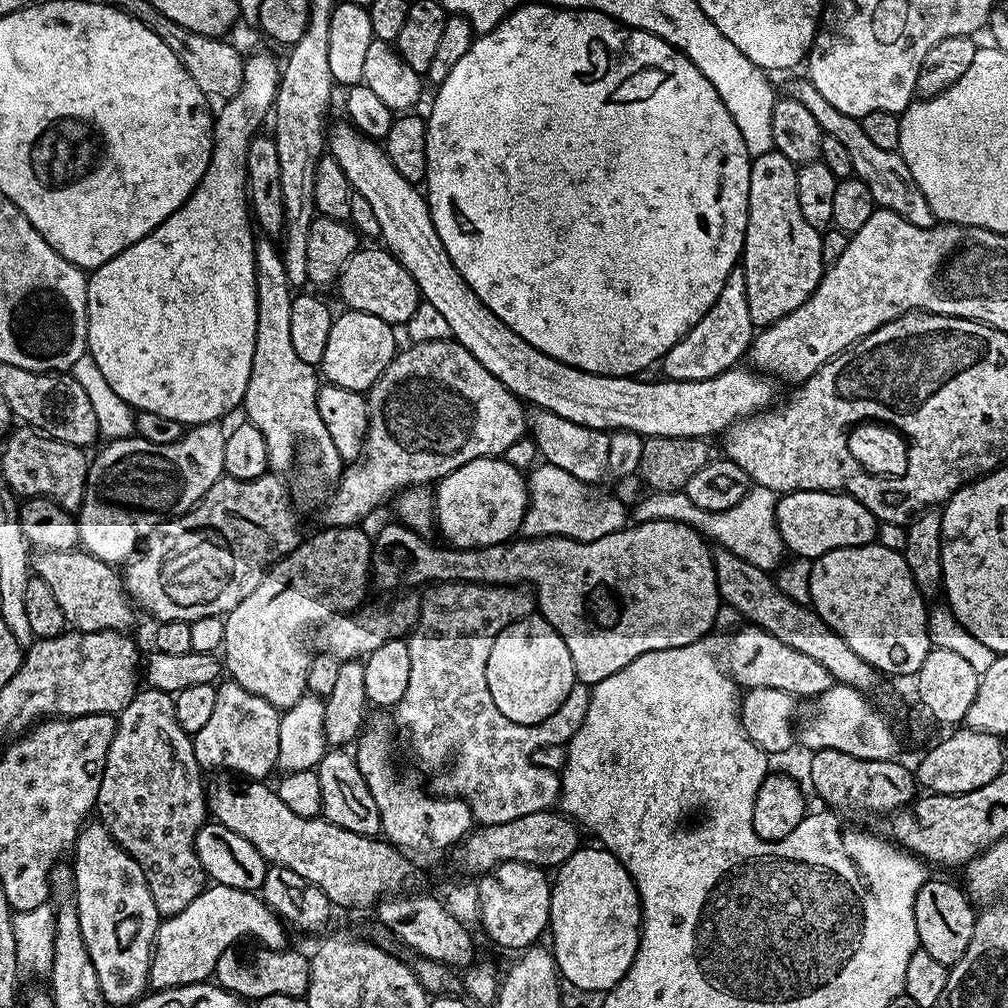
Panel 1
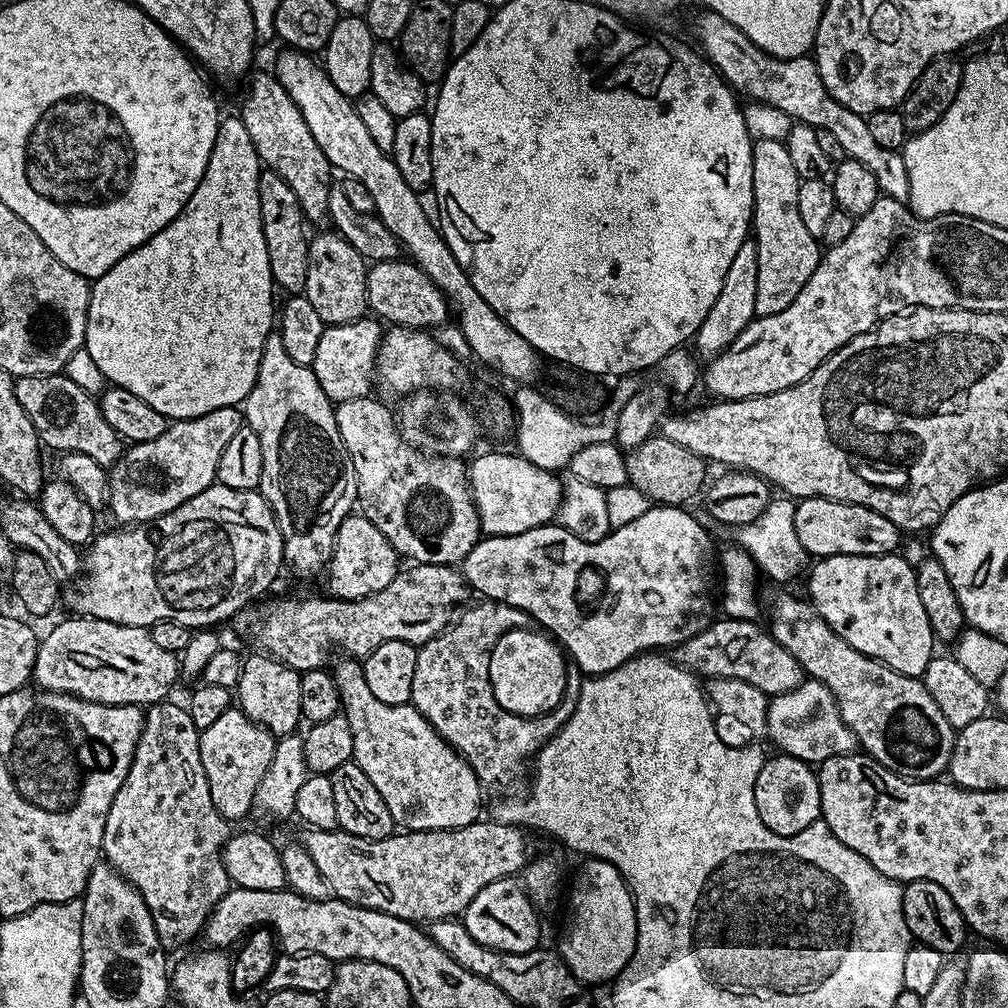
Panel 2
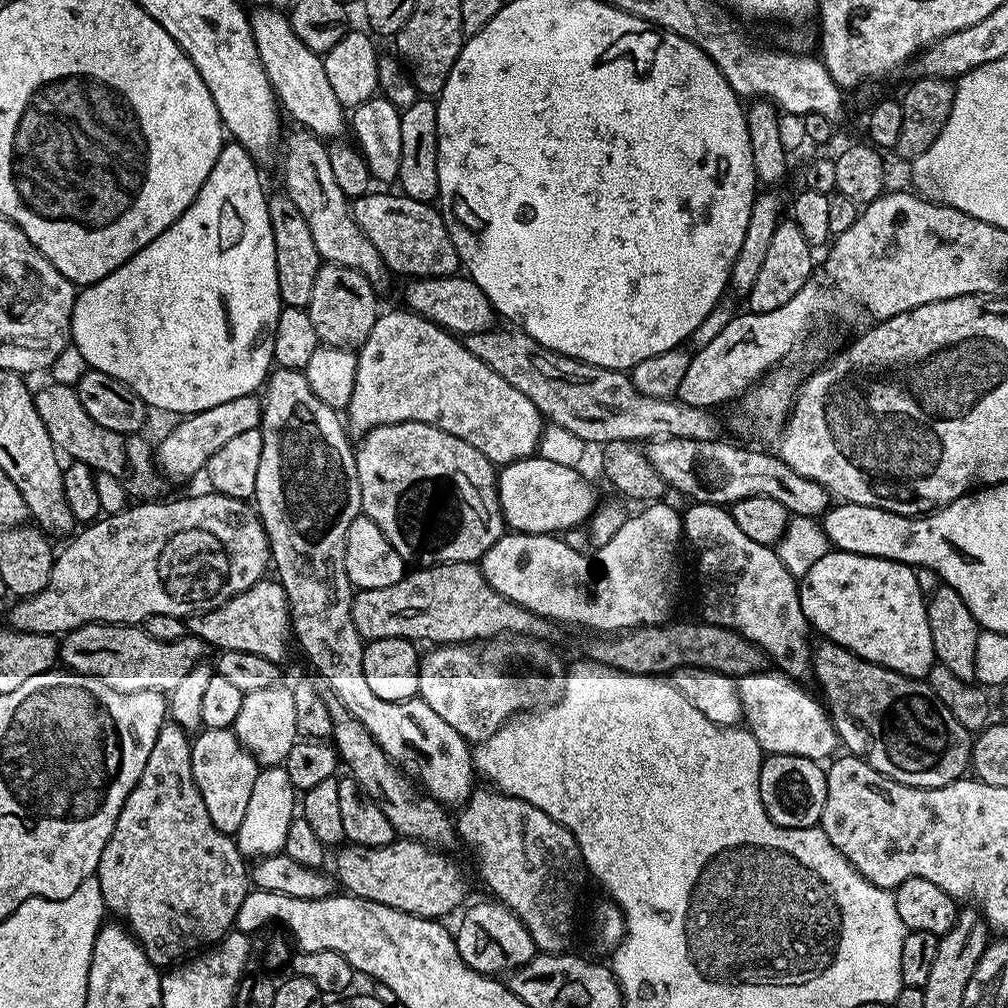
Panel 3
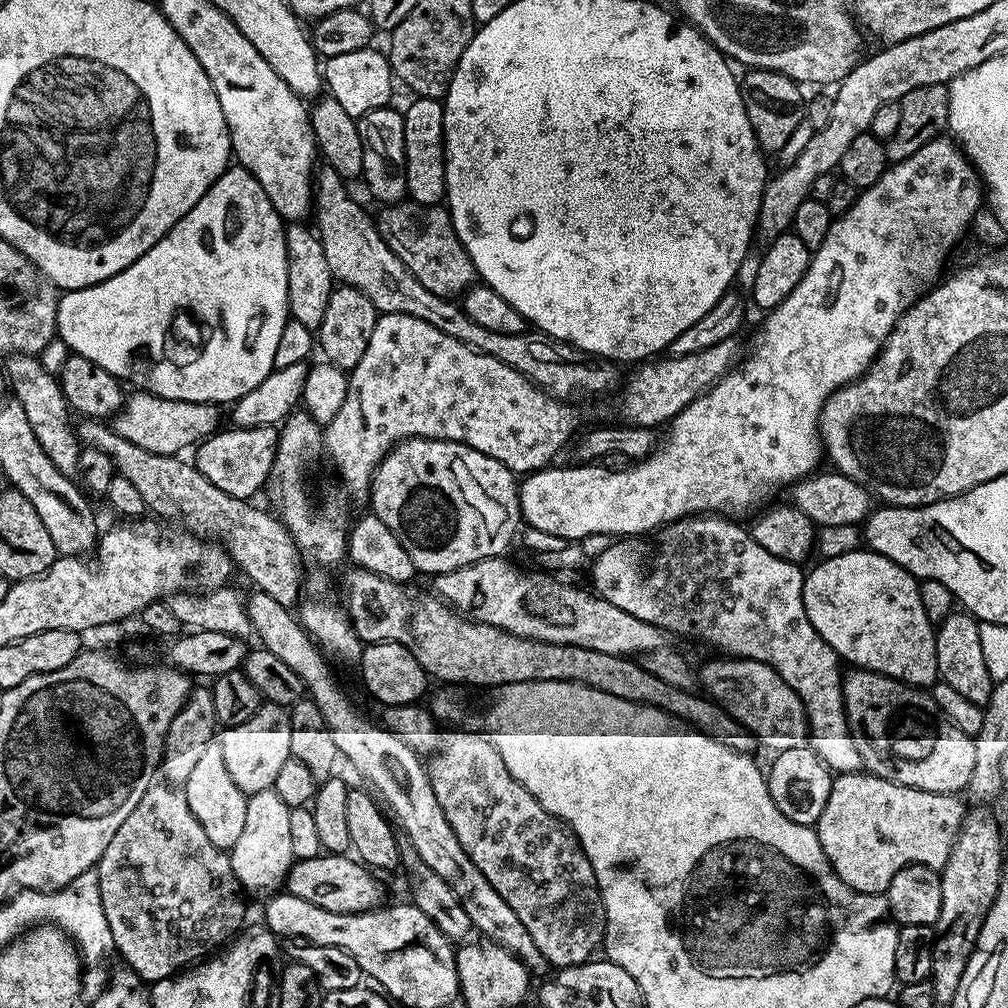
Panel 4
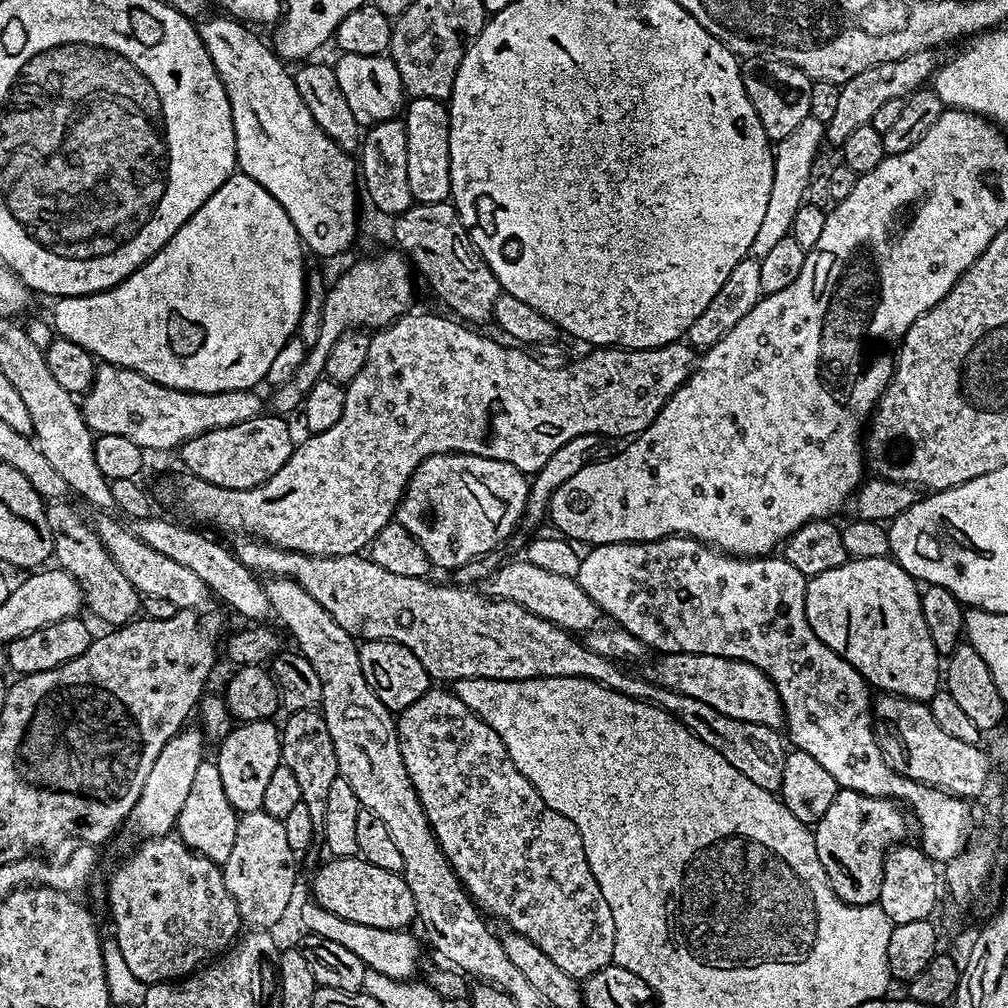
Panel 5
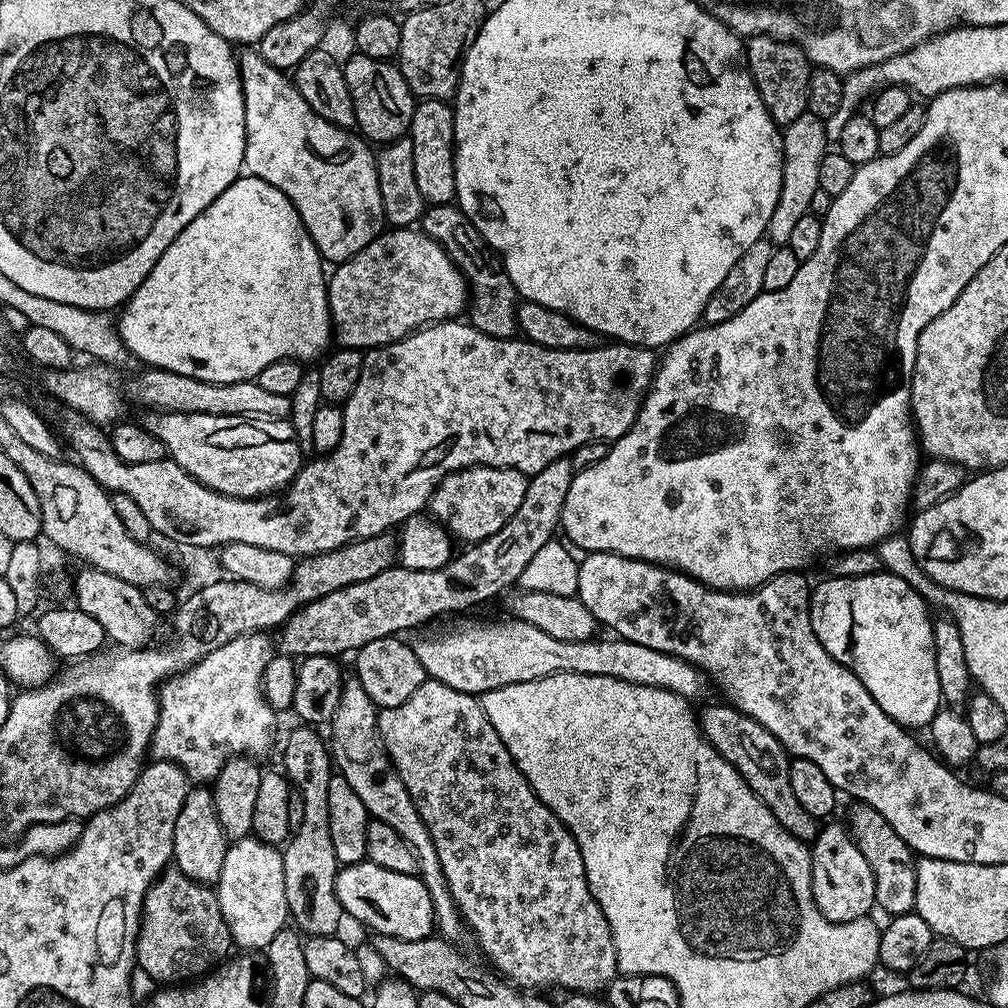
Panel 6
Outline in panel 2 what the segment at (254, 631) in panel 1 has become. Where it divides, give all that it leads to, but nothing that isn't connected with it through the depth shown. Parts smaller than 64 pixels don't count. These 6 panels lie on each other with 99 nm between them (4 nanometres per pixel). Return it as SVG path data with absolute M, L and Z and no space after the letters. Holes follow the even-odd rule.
M353 514L346 517L342 526L338 526L338 534L334 538L332 557L329 558L326 569L327 595L338 600L357 600L378 594L378 590L383 590L385 586L390 586L390 582L394 582L396 573L401 568L401 557L390 546L386 534L382 534L382 530L378 530L370 518ZM255 654L243 661L240 677L234 689L240 711L256 724L261 724L273 736L290 736L302 724L300 673L263 654Z

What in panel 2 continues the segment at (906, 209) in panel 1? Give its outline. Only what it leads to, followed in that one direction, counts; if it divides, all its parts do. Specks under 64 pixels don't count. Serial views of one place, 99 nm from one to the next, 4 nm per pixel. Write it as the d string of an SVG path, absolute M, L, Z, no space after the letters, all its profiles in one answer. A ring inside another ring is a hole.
M700 10L696 16L696 40L706 59L737 93L745 92L752 96L748 98L753 101L774 106L791 116L793 121L808 124L814 129L830 130L830 134L838 138L845 157L862 162L862 166L874 174L883 195L907 201L908 175L903 155L878 146L870 134L867 119L854 110L846 110L842 102L829 94L816 69L815 59L799 56L783 60L772 56L754 46L754 42L750 42L750 38L746 38L746 34L742 34L742 30L738 30L732 22L726 22L722 14L707 10Z

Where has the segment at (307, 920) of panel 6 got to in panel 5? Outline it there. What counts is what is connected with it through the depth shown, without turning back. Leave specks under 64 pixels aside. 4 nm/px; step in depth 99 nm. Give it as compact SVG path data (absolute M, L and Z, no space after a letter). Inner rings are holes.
M307 708L288 712L286 718L288 721L280 728L280 758L294 773L300 791L300 802L305 803L310 810L314 824L320 826L323 825L326 814L326 797L330 795L330 785L340 774L334 742L330 739L330 730L319 711Z

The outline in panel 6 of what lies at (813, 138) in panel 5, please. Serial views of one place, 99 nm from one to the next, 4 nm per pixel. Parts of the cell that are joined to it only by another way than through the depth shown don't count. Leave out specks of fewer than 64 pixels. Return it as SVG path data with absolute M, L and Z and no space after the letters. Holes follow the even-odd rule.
M810 111L803 112L794 122L790 122L783 129L784 137L784 165L782 166L782 192L778 194L778 206L774 206L774 214L770 214L770 222L766 233L767 239L773 245L787 245L790 233L795 224L803 216L809 215L808 207L814 190L818 190L818 166L822 166L824 153L829 151L829 125L819 120Z

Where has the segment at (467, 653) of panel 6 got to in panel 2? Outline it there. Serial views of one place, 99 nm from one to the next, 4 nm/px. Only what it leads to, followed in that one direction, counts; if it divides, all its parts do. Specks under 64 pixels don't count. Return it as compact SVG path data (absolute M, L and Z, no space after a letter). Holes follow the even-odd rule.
M806 678L794 690L771 697L768 702L767 739L777 744L779 751L806 763L818 766L831 756L846 756L857 751L856 736L842 722L834 694L822 682Z

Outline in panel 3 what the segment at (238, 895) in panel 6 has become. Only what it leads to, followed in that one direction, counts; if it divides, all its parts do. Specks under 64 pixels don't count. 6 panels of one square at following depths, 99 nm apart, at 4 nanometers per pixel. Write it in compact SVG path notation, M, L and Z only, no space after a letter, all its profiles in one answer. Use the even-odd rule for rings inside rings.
M264 766L257 771L254 791L246 805L246 818L234 833L234 839L246 858L263 858L283 853L286 832L298 812L298 792L292 787L290 774L282 766Z

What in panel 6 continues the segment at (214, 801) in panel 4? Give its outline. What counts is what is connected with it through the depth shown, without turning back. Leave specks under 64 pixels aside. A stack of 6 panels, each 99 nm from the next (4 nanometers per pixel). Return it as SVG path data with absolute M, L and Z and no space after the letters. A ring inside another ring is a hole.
M189 787L186 802L182 802L182 810L178 810L178 822L174 822L172 858L175 867L199 884L215 885L222 874L222 862L226 862L229 843L222 830L222 822L218 822L218 814L214 810L211 787Z

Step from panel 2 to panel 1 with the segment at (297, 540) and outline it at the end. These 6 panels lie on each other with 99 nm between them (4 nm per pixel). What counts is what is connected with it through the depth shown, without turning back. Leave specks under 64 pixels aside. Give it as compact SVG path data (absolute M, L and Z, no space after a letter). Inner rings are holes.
M268 238L256 241L256 301L258 302L258 326L254 334L254 362L250 370L250 382L246 386L246 394L242 401L242 412L245 412L247 423L256 424L262 430L262 438L266 438L268 451L268 467L288 486L289 497L297 509L316 508L327 505L336 490L343 474L346 462L334 447L334 441L326 430L326 422L322 422L322 414L318 414L318 398L316 391L321 381L313 365L302 362L294 351L294 342L290 338L290 306L294 289L286 278L286 266L279 247L271 244Z

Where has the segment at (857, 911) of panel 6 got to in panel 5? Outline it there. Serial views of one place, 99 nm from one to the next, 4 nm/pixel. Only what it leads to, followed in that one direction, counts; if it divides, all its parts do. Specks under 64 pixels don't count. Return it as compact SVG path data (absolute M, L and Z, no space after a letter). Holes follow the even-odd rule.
M840 788L837 791L834 802L830 802L830 807L826 809L826 814L822 814L822 818L814 825L814 835L818 862L822 862L822 870L826 870L830 886L834 894L842 898L842 902L874 904L879 901L884 877L884 853L905 839L904 831L907 830L908 824L910 828L909 817L897 801L885 800L882 796L867 796L849 788Z

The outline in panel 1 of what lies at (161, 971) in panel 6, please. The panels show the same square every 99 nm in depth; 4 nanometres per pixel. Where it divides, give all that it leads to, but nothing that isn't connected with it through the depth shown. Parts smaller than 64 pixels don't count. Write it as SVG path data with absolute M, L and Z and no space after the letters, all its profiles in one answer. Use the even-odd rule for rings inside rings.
M149 687L137 691L136 697L116 716L116 733L114 734L114 742L110 742L110 754L106 758L106 770L102 774L102 786L98 790L96 808L98 809L99 823L110 830L110 834L116 839L118 846L122 846L122 850L126 850L126 854L130 854L130 858L134 858L134 862L138 862L138 866L142 866L142 874L150 886L150 894L154 898L154 906L158 906L161 917L173 916L182 910L186 910L186 906L190 906L190 902L194 902L194 898L198 898L206 887L204 868L198 862L198 854L196 853L196 835L210 816L206 795L206 780L205 777L202 778L200 775L202 775L202 769L199 762L194 758L192 736L184 732L182 726L178 726L176 702L173 693Z

